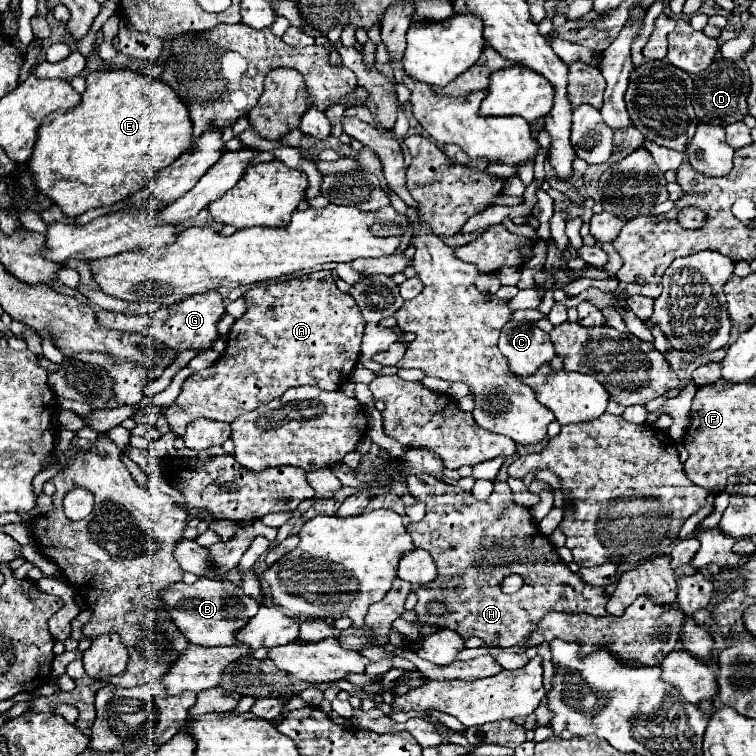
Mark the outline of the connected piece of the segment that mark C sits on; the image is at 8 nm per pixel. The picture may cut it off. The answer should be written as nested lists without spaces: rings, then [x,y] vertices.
[[[507,322],[501,330],[499,350],[517,376],[533,374],[555,356],[549,334],[539,330],[535,322]]]

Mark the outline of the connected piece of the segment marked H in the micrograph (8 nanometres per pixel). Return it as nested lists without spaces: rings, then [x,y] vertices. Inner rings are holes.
[[[431,475],[408,476],[408,489],[416,500],[425,502],[427,514],[421,522],[409,524],[407,532],[417,548],[429,550],[437,566],[437,578],[435,582],[427,584],[427,588],[415,588],[415,584],[407,584],[399,578],[395,580],[391,592],[387,592],[381,602],[373,604],[367,612],[369,616],[365,618],[365,624],[373,630],[375,644],[383,646],[383,640],[387,640],[387,626],[391,626],[405,612],[403,604],[411,592],[415,592],[419,598],[415,606],[419,622],[449,628],[463,638],[477,636],[485,640],[487,646],[497,648],[509,648],[523,642],[547,612],[607,616],[605,604],[609,594],[605,588],[591,586],[583,582],[579,574],[573,574],[569,566],[561,562],[549,540],[547,560],[527,560],[527,556],[531,556],[529,548],[533,546],[533,538],[537,534],[533,514],[529,508],[519,506],[513,500],[507,482],[496,480],[493,484],[493,491],[487,500],[475,500],[471,492],[463,491],[458,486],[445,485]],[[489,560],[493,560],[497,566],[483,564]],[[509,574],[519,574],[525,580],[523,588],[515,594],[505,594],[501,590],[501,582]],[[431,602],[445,604],[447,612],[441,614],[441,618],[425,612],[425,604]]]

